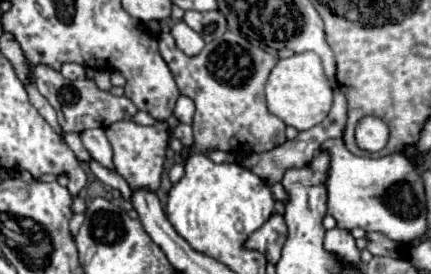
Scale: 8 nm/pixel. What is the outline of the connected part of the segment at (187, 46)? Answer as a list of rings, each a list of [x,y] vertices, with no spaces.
[[[176,22],[176,26],[172,28],[172,36],[186,56],[196,56],[204,48],[204,40],[184,22]]]

